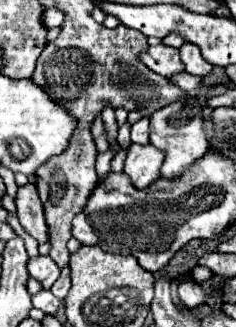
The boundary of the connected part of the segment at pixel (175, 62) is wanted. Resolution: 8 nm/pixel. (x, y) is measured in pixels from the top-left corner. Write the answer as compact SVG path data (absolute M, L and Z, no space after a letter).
M160 43L149 46L146 52L142 52L142 62L154 70L160 76L172 78L180 72L184 72L184 62L180 60L178 49Z

